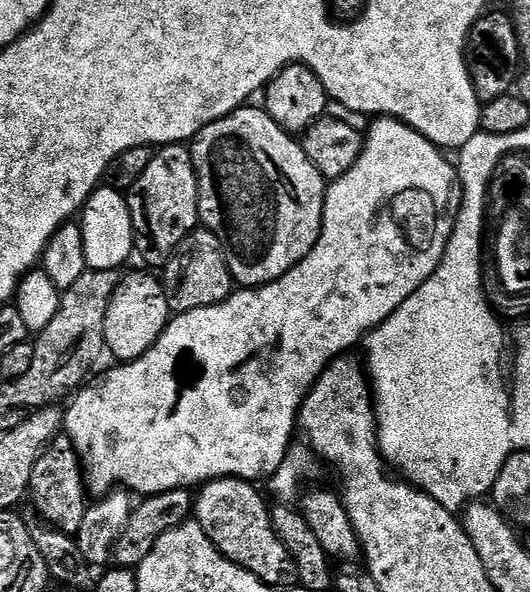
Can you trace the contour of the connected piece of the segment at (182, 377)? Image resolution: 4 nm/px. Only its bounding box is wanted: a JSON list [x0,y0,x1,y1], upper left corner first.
[65,117,457,497]

